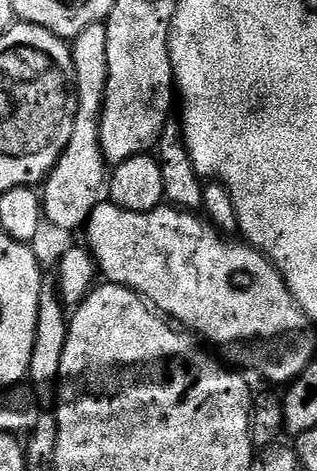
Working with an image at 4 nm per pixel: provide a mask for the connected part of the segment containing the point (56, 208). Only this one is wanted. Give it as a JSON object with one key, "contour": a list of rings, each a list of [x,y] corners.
{"contour":[[[104,23],[86,27],[70,45],[76,72],[74,135],[70,135],[70,143],[66,143],[66,151],[62,151],[58,163],[42,185],[44,220],[56,229],[76,229],[79,225],[81,228],[94,211],[94,207],[101,204],[102,194],[110,177],[110,169],[100,146],[100,112],[104,106],[108,82],[107,30],[107,24]]]}

